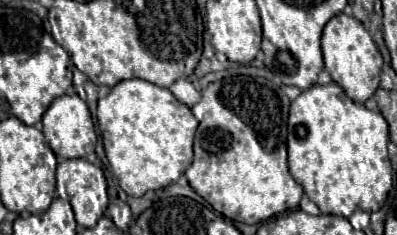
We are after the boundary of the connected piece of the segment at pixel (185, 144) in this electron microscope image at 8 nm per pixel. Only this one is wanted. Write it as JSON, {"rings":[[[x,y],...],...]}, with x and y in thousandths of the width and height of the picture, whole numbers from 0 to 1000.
{"rings":[[[353,332],[307,340],[272,409],[247,426],[244,506],[267,672],[322,834],[353,843],[373,809],[408,809],[438,783],[484,698],[484,604],[499,519],[484,468],[448,434],[423,374]]]}

